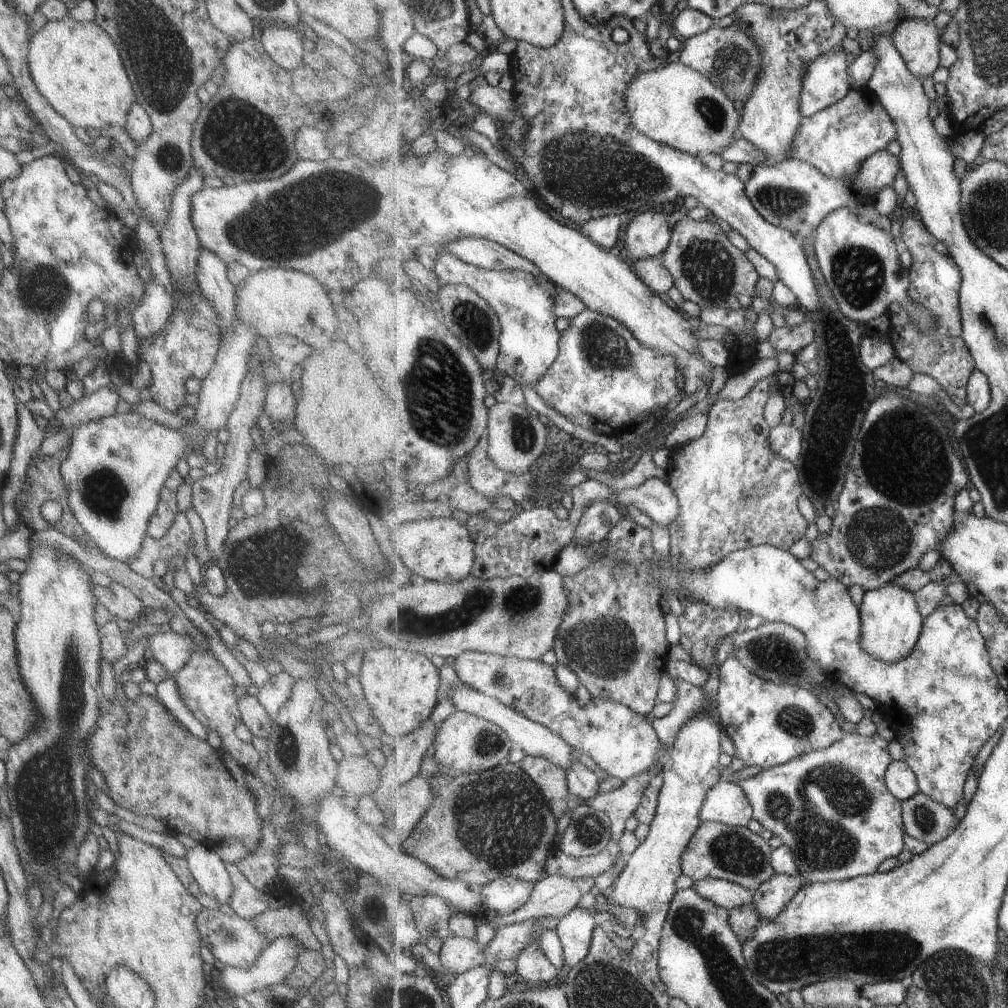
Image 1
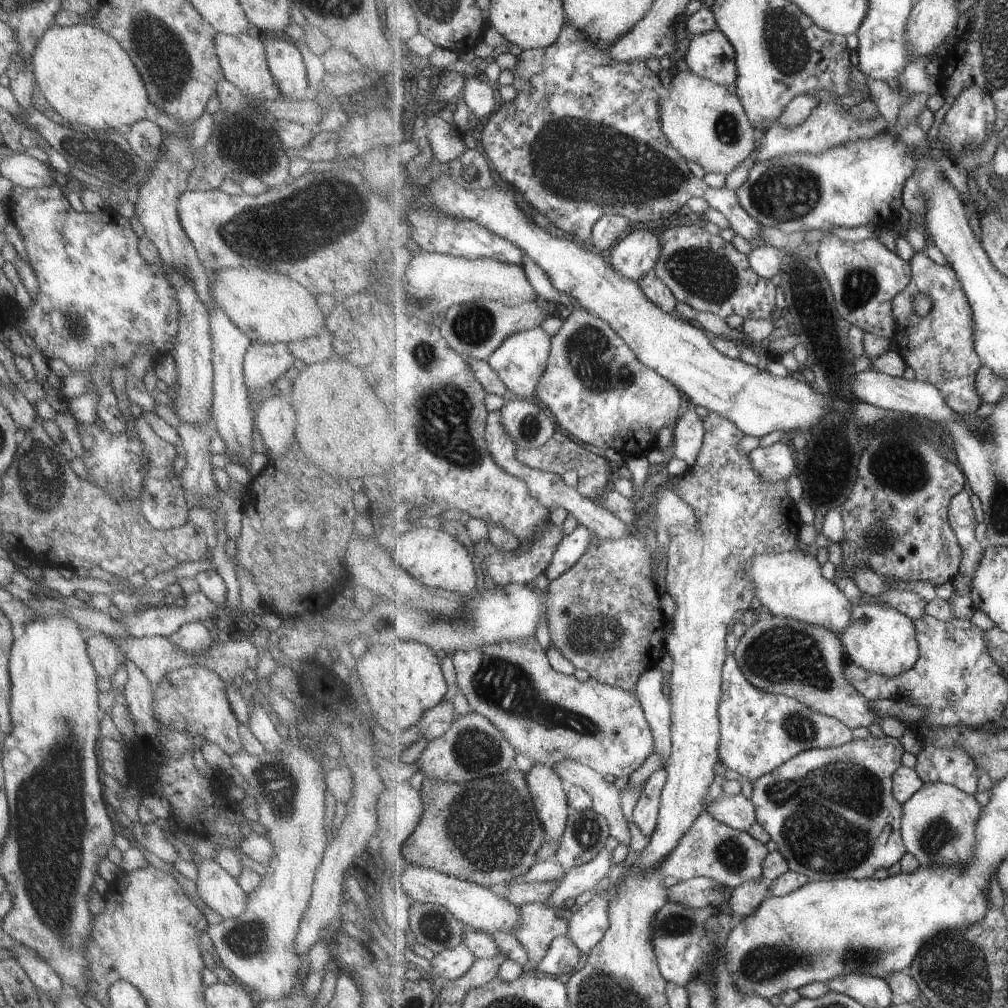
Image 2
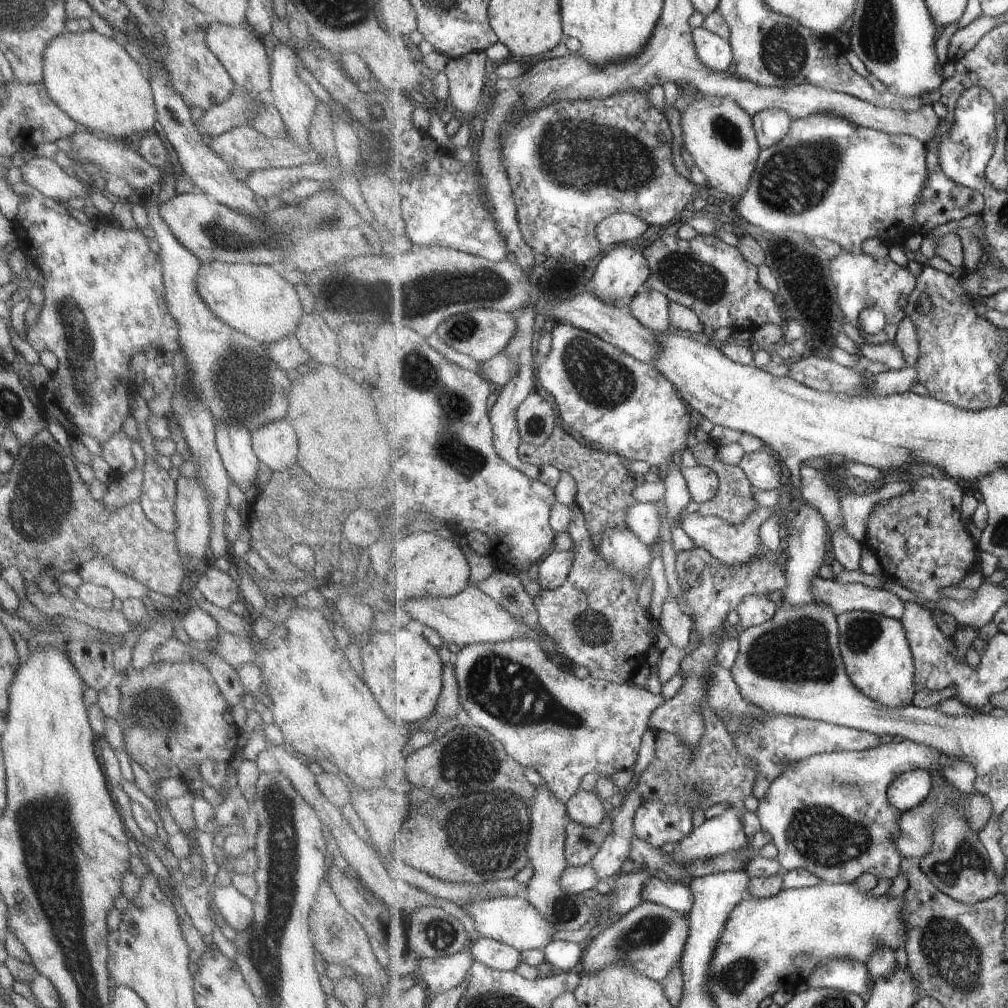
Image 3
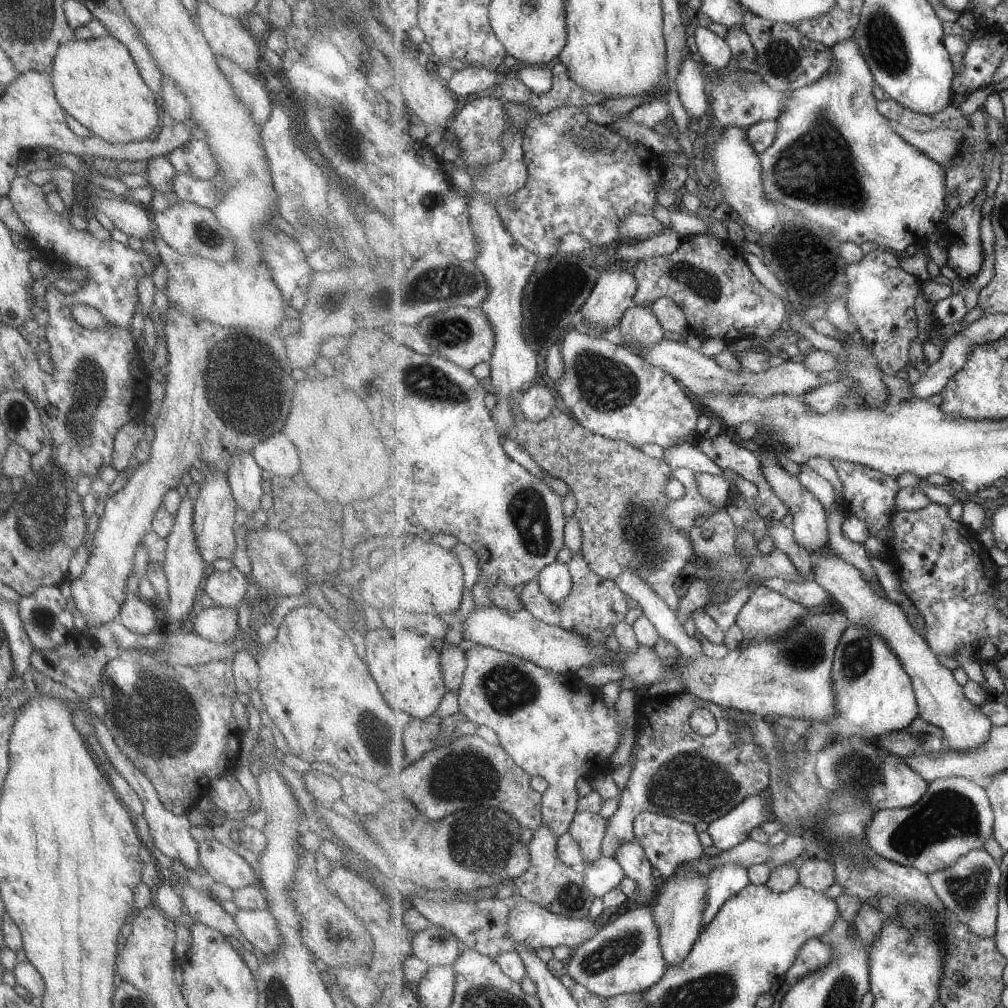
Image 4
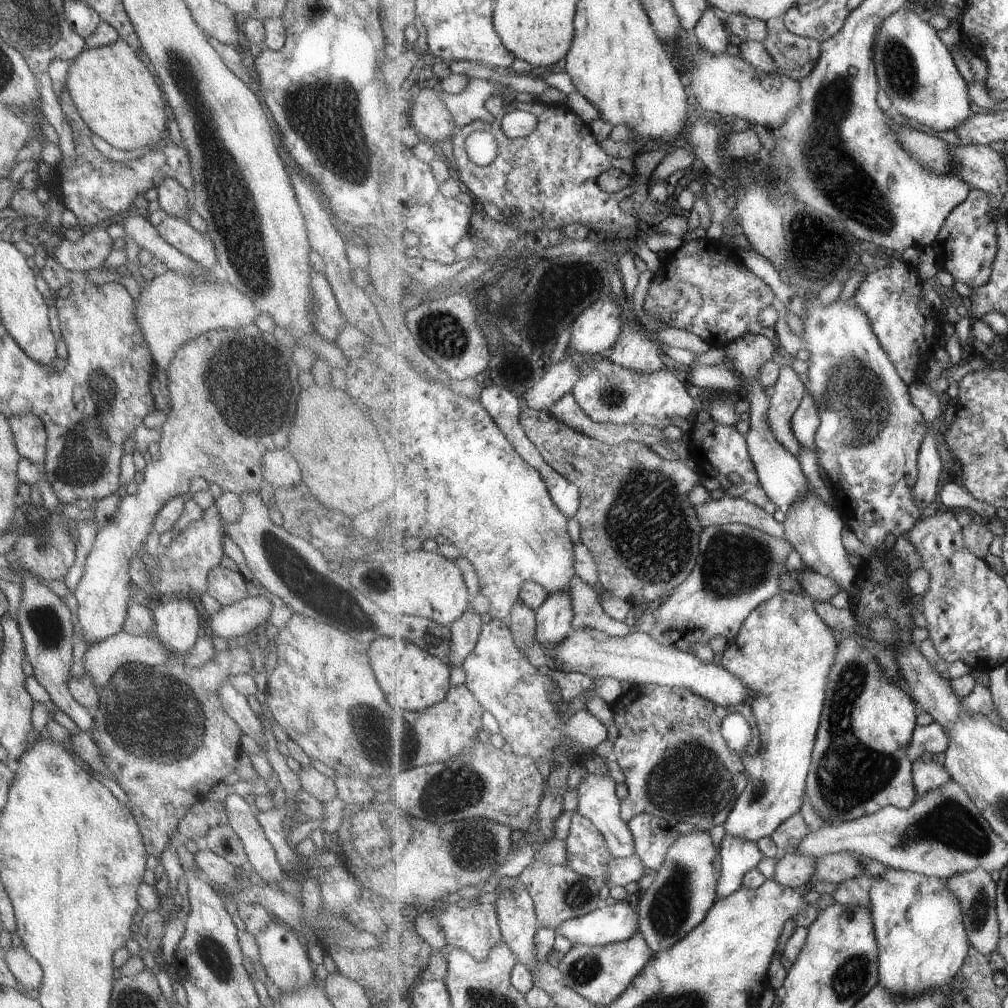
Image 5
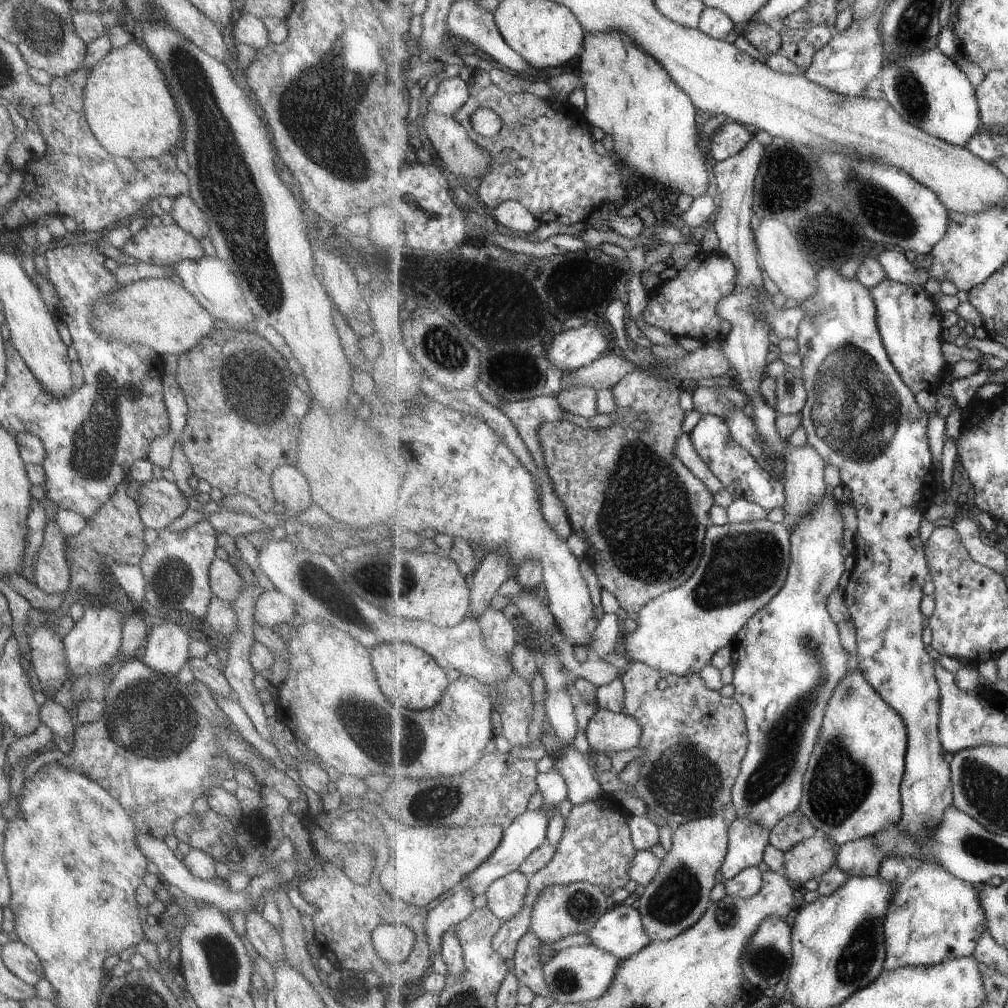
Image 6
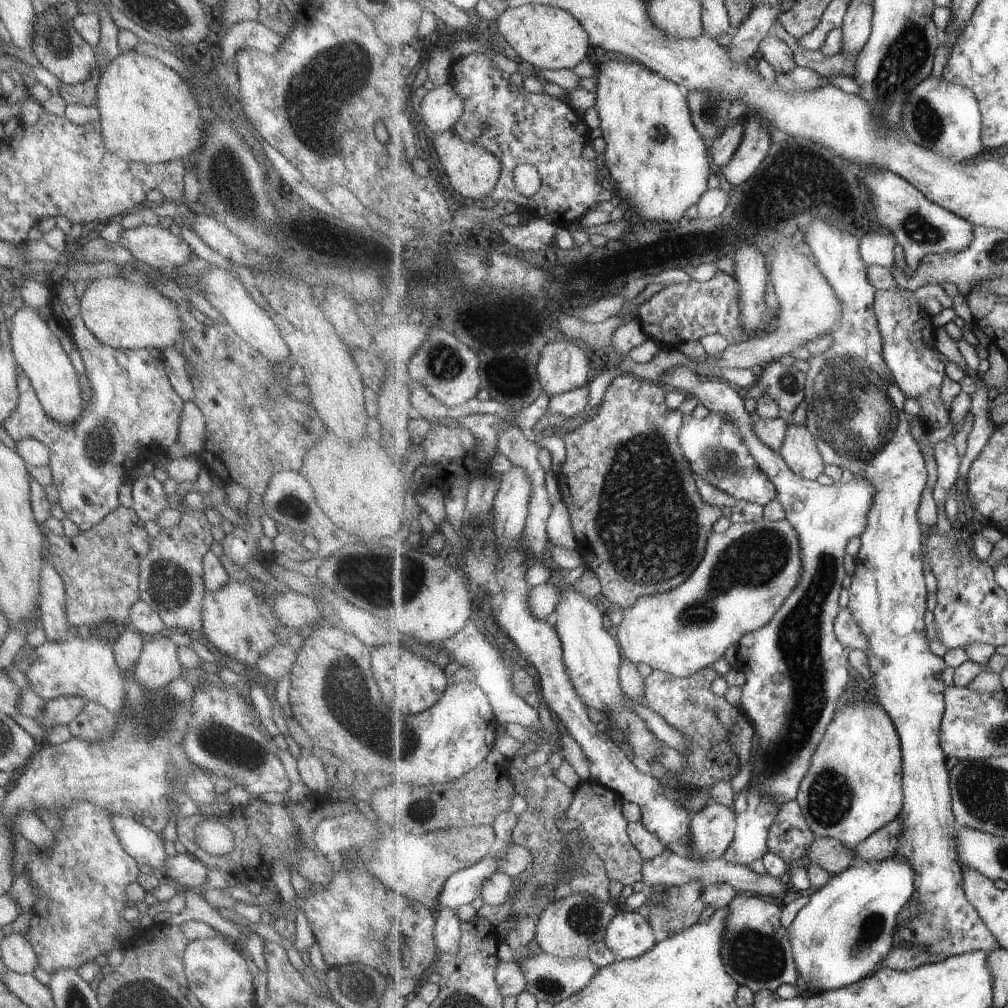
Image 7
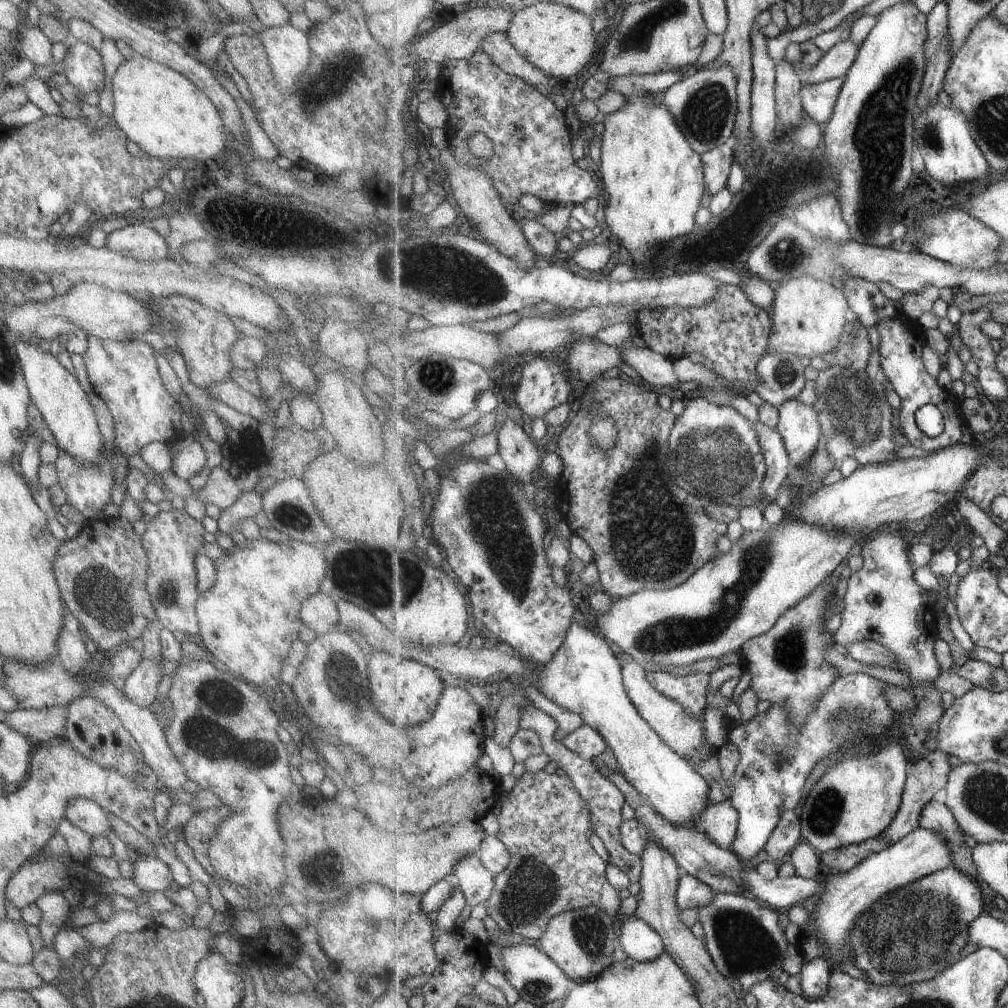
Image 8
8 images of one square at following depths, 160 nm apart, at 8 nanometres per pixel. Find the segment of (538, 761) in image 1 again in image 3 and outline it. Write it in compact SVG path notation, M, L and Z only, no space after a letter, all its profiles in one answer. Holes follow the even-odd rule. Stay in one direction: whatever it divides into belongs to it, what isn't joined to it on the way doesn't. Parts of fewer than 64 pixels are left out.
M545 782L536 788L535 802L531 808L532 827L528 844L529 864L533 874L525 888L525 897L547 917L556 928L556 931L579 930L589 923L594 906L589 906L585 897L579 893L570 893L562 887L561 877L570 866L566 857L566 826L568 820L568 806L561 802L550 790Z

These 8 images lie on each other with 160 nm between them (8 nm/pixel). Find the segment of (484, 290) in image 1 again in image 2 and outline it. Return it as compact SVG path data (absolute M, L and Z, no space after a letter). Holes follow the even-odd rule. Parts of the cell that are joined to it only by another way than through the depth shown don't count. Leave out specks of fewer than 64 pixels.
M541 327L521 331L509 337L491 357L486 359L486 362L516 397L521 399L535 398L538 382L545 372L550 357L552 338Z

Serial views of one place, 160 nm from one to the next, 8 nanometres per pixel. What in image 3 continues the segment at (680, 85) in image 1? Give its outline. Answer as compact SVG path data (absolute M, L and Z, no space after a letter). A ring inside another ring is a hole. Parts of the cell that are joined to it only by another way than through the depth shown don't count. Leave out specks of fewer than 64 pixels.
M699 92L695 101L685 108L681 118L682 148L691 154L696 166L704 173L707 185L737 199L742 197L752 184L752 176L756 173L763 149L752 118L733 99L709 98Z

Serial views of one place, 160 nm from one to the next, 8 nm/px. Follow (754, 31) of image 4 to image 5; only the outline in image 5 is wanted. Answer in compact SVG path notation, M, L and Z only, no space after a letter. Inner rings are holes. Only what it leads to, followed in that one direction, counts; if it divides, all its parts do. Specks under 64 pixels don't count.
M782 16L773 17L766 23L769 34L763 43L777 61L778 72L798 81L807 78L820 60L822 42L813 37L793 34L785 26Z

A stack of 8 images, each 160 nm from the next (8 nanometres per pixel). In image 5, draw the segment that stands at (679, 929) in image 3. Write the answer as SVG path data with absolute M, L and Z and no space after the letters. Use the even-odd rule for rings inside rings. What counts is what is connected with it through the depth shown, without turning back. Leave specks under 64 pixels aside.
M639 930L629 940L607 946L574 944L569 952L560 958L559 970L567 986L596 1005L610 1005L629 988L635 977L652 959L654 950Z

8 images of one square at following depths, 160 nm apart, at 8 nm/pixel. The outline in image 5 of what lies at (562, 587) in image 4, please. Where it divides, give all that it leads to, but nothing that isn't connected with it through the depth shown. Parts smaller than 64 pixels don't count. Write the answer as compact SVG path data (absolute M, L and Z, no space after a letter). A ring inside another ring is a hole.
M569 593L546 594L544 604L535 611L539 642L557 647L571 634L575 611Z

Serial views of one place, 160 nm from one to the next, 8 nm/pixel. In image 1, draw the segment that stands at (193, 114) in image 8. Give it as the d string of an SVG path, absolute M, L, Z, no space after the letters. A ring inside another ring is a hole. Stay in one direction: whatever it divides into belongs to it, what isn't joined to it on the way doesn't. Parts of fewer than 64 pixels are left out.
M68 17L47 20L37 29L27 42L27 70L51 109L72 128L100 131L111 125L123 126L134 96L109 36L93 21L73 21Z

